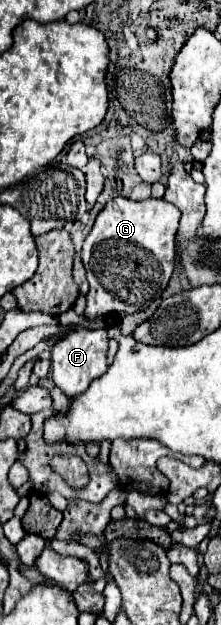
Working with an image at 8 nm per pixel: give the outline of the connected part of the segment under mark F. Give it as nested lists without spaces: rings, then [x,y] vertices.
[[[77,328],[65,334],[53,348],[51,348],[51,376],[55,386],[67,396],[75,398],[83,394],[89,384],[107,372],[107,332],[105,330],[85,330]]]

